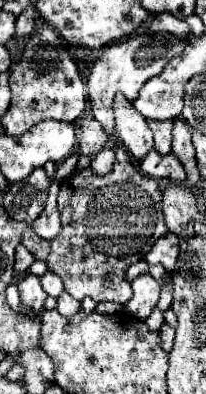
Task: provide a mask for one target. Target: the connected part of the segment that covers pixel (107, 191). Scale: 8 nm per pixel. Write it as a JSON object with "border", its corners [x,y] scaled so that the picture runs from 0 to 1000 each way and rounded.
{"border":[[[573,371],[558,381],[558,416],[539,439],[519,439],[519,449],[481,449],[451,444],[432,429],[413,434],[374,434],[354,444],[335,444],[325,454],[296,459],[296,485],[286,485],[286,541],[296,541],[296,591],[286,602],[218,612],[218,607],[112,607],[102,617],[180,652],[180,657],[218,657],[238,668],[238,683],[257,693],[277,693],[306,718],[316,718],[316,739],[403,764],[413,754],[481,764],[558,764],[607,774],[636,759],[636,723],[597,708],[607,698],[568,698],[568,662],[617,662],[587,657],[587,647],[607,652],[655,652],[636,662],[694,657],[704,652],[704,632],[714,617],[762,612],[772,602],[791,602],[811,591],[801,561],[791,561],[791,541],[772,530],[772,510],[782,510],[782,475],[762,464],[762,454],[684,444],[684,434],[636,414],[636,398],[602,371]]]}

